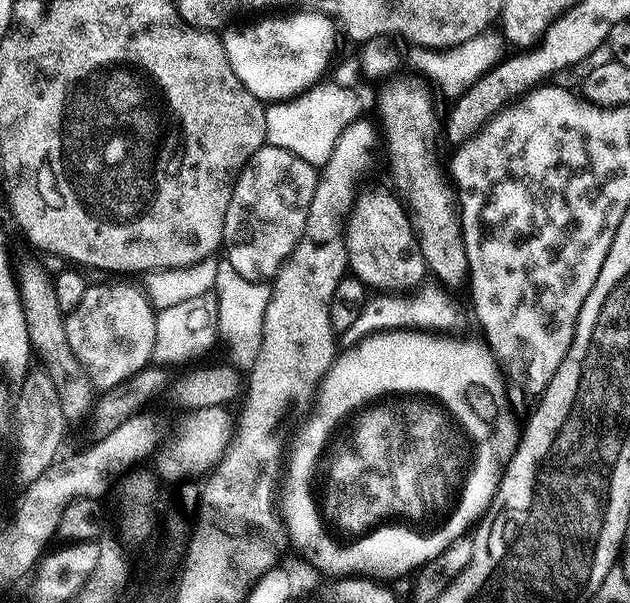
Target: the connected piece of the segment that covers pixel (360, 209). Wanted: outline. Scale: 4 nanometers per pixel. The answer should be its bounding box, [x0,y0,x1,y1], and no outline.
[344,188,425,291]

